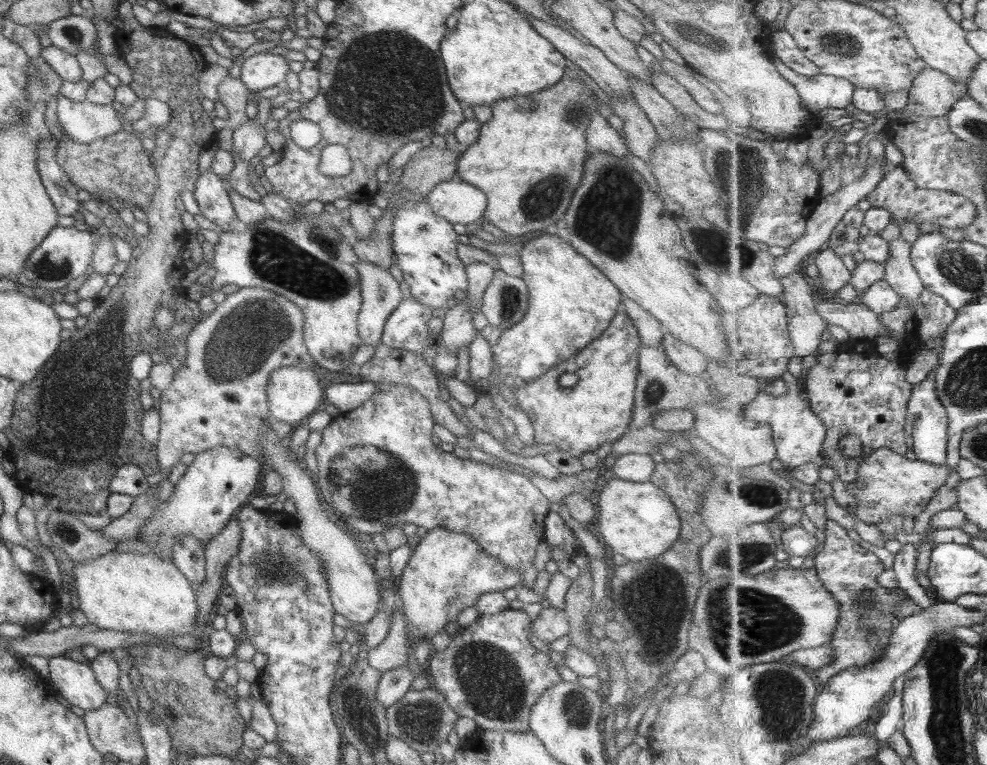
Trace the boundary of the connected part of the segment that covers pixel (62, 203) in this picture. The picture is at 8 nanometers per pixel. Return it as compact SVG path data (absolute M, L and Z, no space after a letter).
M52 136L37 142L35 166L58 216L73 216L79 208L80 201L77 199L74 184L71 184L55 160L56 143Z

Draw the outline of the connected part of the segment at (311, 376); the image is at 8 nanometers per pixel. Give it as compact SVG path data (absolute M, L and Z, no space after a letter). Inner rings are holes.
M290 366L271 372L266 382L266 405L271 420L283 424L300 424L318 408L323 388L312 370Z

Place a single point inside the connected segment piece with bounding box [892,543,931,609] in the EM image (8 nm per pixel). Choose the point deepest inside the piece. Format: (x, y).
(905, 561)

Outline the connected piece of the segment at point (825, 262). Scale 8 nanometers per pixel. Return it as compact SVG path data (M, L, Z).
M823 249L814 259L820 277L817 281L829 300L836 300L838 292L851 282L851 270L845 266L843 258L835 249Z

